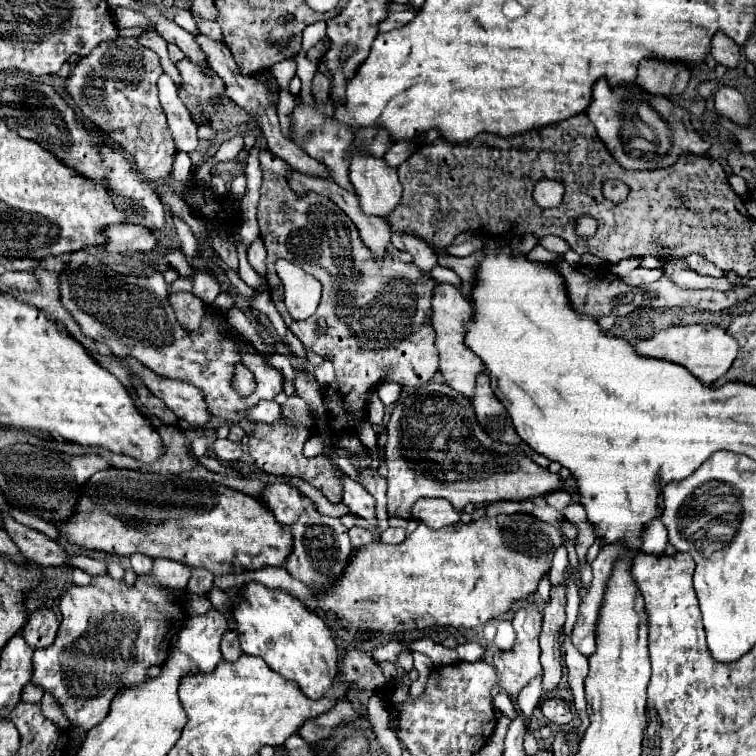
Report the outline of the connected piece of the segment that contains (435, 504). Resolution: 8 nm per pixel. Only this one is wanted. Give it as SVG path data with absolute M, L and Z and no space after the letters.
M424 498L418 504L414 504L412 518L418 518L424 524L430 524L432 528L440 528L452 522L458 522L462 516L460 510L452 506L446 498Z

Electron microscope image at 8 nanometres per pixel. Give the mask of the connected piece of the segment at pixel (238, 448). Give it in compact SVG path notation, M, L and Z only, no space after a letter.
M216 440L212 444L214 454L224 460L224 462L234 462L242 458L242 444L240 442L232 442L232 440Z

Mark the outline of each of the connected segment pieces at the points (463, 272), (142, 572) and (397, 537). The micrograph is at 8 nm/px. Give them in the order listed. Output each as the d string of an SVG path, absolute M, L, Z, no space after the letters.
M476 250L472 252L470 256L464 256L464 258L446 258L446 260L438 260L440 266L446 266L446 268L452 268L466 284L474 284L476 278L472 278L472 272L478 270L478 262L482 260L482 250Z
M132 556L132 558L130 558L130 566L132 566L132 570L134 570L138 576L146 576L146 574L152 572L154 560L148 558L148 556Z
M388 528L380 536L380 540L382 542L388 542L388 544L400 544L404 538L406 538L406 530L404 528L394 528L394 530Z

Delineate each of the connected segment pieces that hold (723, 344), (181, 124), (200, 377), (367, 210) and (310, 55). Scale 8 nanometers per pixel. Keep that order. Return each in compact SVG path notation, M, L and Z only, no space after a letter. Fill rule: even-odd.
M694 324L694 326L670 326L656 336L638 342L636 352L646 358L660 358L674 364L684 366L690 374L694 374L702 384L710 386L722 374L728 372L738 354L738 342L730 338L726 330L712 324Z
M162 74L158 78L158 90L160 90L160 104L168 116L168 126L172 132L172 138L176 142L178 150L192 152L198 146L196 136L196 122L192 120L192 114L184 108L176 94L176 84L168 74Z
M80 250L80 252L72 254L72 258L66 264L68 272L60 276L60 296L62 296L62 304L74 316L74 320L80 324L82 332L92 340L108 344L112 354L118 358L134 356L144 366L152 368L152 372L156 372L158 376L166 376L172 380L182 380L182 382L194 384L196 388L200 388L204 392L204 398L208 402L208 410L214 416L220 416L226 420L238 422L238 416L228 414L228 412L234 412L234 408L246 408L246 404L256 404L258 400L274 400L278 394L282 394L284 392L282 374L278 370L274 370L274 367L270 366L268 362L258 358L252 350L244 350L242 354L238 354L238 348L228 338L222 336L224 318L218 316L214 310L210 312L210 306L206 310L206 316L202 318L202 326L200 326L198 336L190 336L186 330L180 328L180 324L174 318L174 310L168 302L168 290L166 290L168 284L164 282L160 272L148 274L148 256L158 256L158 254L156 252L138 252L138 254L96 252L96 254L90 254L88 250ZM236 362L242 362L246 366L254 366L249 368L254 372L254 380L256 380L254 394L240 396L234 390L232 378L234 378Z
M358 156L358 160L350 162L350 182L354 184L356 196L360 200L360 210L366 216L388 218L390 212L398 206L402 198L402 186L398 182L398 174L394 168L386 168L382 160L366 160L366 156Z
M325 37L323 40L318 42L316 45L314 45L312 48L310 48L307 52L307 58L310 62L312 62L315 65L318 65L325 54L325 52L328 50L330 45L330 41L328 37Z

